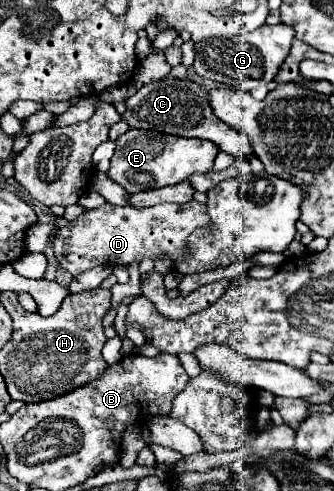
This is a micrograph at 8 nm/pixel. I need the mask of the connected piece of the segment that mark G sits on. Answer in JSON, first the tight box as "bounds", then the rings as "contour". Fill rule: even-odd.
{"bounds":[194,24,294,90],"contour":[[[276,24],[236,36],[236,38],[210,38],[196,44],[196,60],[194,70],[198,76],[220,82],[224,86],[232,86],[238,90],[252,90],[256,88],[256,82],[270,82],[284,58],[290,52],[292,40],[294,40],[294,28],[288,24]]]}

